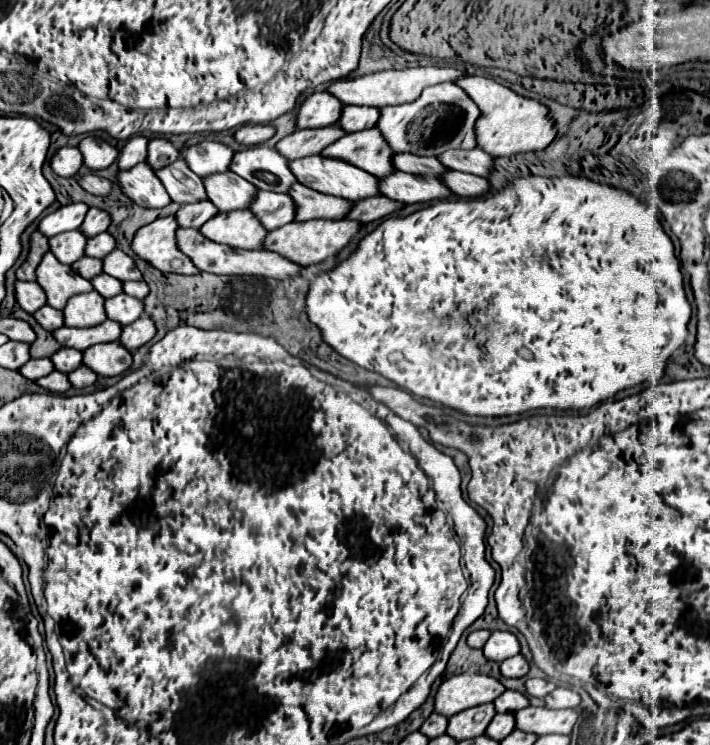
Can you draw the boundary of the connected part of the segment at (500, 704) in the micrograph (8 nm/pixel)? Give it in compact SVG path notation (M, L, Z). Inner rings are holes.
M506 690L502 696L498 696L494 700L496 712L518 712L522 708L526 708L530 702L526 698L526 694L516 692L516 690Z

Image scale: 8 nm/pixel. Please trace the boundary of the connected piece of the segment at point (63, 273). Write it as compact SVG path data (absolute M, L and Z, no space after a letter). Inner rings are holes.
M52 252L44 254L40 266L36 268L36 276L38 276L36 282L46 292L48 304L52 308L58 308L58 310L62 310L66 306L70 296L92 290L92 284L88 280L84 280L82 276L72 272L70 266L60 264ZM78 286L86 286L86 288L78 288Z

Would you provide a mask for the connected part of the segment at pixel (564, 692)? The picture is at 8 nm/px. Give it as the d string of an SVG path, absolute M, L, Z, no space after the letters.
M556 688L544 698L544 706L548 708L578 708L580 706L580 694L572 688Z

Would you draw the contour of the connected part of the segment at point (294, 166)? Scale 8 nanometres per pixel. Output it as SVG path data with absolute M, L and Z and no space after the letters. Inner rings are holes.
M308 156L308 158L300 158L300 160L290 162L290 170L298 178L298 182L308 184L310 188L316 188L318 192L340 196L340 198L346 198L346 200L352 200L352 202L380 194L380 178L372 176L370 172L364 172L362 168L356 168L354 164L346 164L338 158Z

